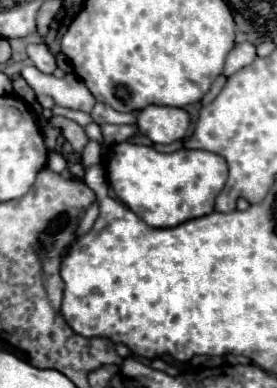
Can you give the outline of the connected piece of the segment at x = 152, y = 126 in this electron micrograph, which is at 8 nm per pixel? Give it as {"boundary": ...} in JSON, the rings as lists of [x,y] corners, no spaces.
{"boundary":[[[148,105],[136,115],[138,129],[154,143],[172,143],[186,137],[190,129],[190,113],[180,107]]]}

